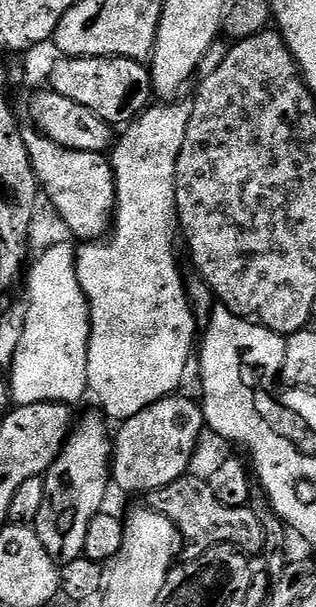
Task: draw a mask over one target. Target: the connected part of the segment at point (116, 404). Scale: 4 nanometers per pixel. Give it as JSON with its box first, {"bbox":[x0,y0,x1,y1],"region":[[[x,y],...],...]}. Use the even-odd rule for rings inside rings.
{"bbox":[76,100,198,420],"region":[[[172,100],[167,104],[160,104],[164,106],[156,106],[157,104],[149,105],[148,109],[140,115],[139,118],[134,122],[127,123],[124,135],[119,135],[118,141],[115,143],[114,149],[110,154],[110,161],[112,164],[112,171],[116,177],[116,212],[114,215],[114,221],[110,227],[110,236],[105,237],[103,240],[88,240],[83,243],[76,251],[76,275],[78,276],[78,284],[82,284],[82,292],[86,296],[88,301],[88,307],[90,308],[90,320],[92,321],[92,327],[90,328],[90,340],[88,341],[88,359],[86,360],[86,376],[88,377],[88,388],[91,397],[96,397],[100,401],[99,409],[103,411],[109,419],[116,418],[115,420],[123,420],[129,418],[130,416],[138,416],[138,412],[142,412],[146,408],[150,408],[158,400],[175,395],[176,390],[184,382],[184,373],[188,370],[188,361],[193,361],[194,358],[194,347],[198,342],[198,330],[196,334],[196,329],[198,329],[198,323],[196,320],[196,313],[192,311],[192,303],[188,300],[188,288],[186,285],[186,278],[180,275],[180,262],[176,259],[176,238],[178,242],[178,219],[176,217],[176,161],[178,156],[182,152],[182,144],[186,140],[186,124],[190,124],[190,112],[192,111],[191,101],[185,100],[185,102],[180,102],[181,100]]]}

